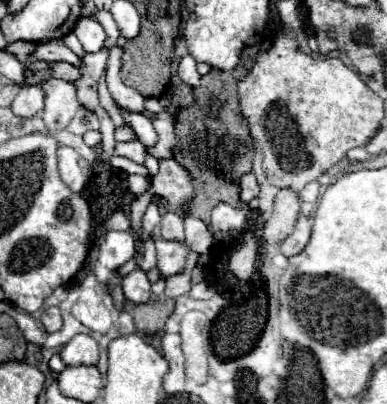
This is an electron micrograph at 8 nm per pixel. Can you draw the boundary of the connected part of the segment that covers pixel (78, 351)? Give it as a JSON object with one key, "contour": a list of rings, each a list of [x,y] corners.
{"contour":[[[76,335],[62,349],[62,361],[66,365],[96,365],[98,363],[98,343],[90,335]]]}

